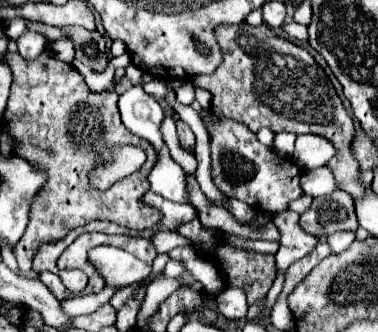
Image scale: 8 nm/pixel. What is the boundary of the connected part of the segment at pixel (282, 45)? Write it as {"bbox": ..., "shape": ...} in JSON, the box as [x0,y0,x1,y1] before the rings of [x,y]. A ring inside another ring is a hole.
{"bbox":[193,23,361,195],"shape":[[[247,23],[217,27],[217,41],[221,43],[223,63],[211,75],[193,77],[195,87],[211,93],[211,111],[223,119],[243,123],[253,133],[261,127],[269,127],[273,133],[315,133],[329,139],[337,151],[329,167],[339,187],[349,195],[361,195],[361,187],[357,187],[359,165],[351,151],[355,137],[353,119],[313,55],[285,37],[279,37],[265,23],[259,27]]]}

